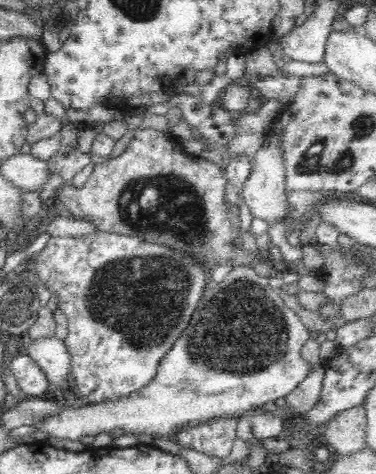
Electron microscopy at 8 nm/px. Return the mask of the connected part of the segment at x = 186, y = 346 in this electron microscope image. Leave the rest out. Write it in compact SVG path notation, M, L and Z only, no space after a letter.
M251 263L234 265L223 282L203 296L186 331L162 358L151 384L128 397L97 403L86 409L67 409L36 426L51 437L72 441L113 428L120 428L126 434L172 438L187 424L195 425L213 416L244 415L249 409L286 398L313 372L317 363L302 355L302 348L309 339L308 330L297 312L285 306L280 294L271 288L269 277L259 276Z

